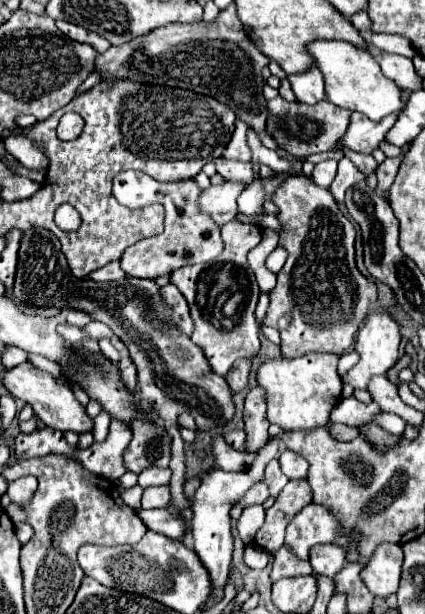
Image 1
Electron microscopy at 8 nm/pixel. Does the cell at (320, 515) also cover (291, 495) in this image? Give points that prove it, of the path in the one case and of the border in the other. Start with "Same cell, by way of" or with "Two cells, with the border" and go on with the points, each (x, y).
Two cells, with the border (285, 543), (285, 531), (290, 520), (304, 506), (313, 501)

